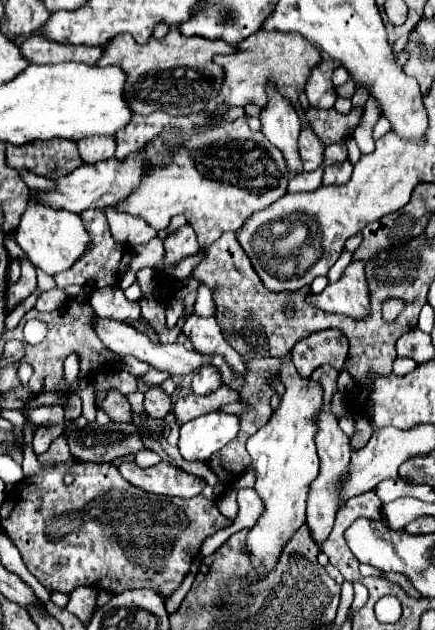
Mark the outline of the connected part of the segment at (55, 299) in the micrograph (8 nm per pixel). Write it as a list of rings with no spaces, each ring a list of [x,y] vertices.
[[[50,289],[50,291],[46,291],[46,293],[42,293],[40,297],[38,297],[38,301],[36,301],[36,309],[38,311],[52,311],[52,309],[56,309],[56,307],[60,307],[62,303],[66,303],[68,301],[68,297],[66,297],[66,291],[62,291],[62,289]]]

